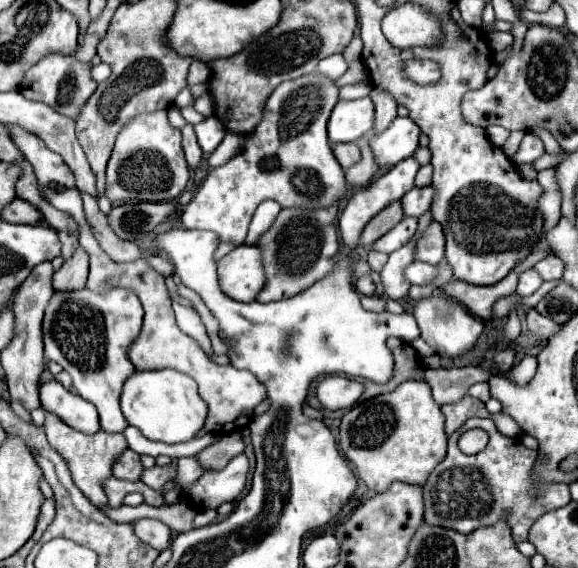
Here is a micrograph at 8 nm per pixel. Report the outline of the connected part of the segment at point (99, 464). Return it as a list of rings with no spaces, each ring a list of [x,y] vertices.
[[[46,413],[44,431],[46,431],[46,437],[48,437],[50,445],[66,459],[68,469],[72,473],[72,479],[74,479],[76,487],[94,505],[106,505],[108,501],[106,501],[106,495],[102,491],[102,481],[112,475],[112,465],[114,465],[116,457],[128,447],[124,435],[120,435],[120,433],[106,433],[106,431],[98,431],[94,435],[86,435],[86,433],[80,433],[80,431],[68,427],[54,413]]]

